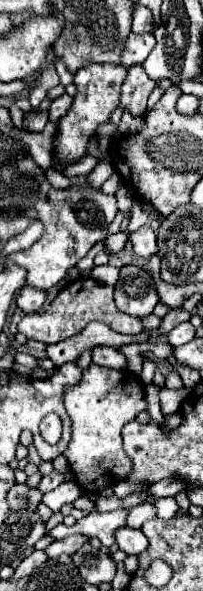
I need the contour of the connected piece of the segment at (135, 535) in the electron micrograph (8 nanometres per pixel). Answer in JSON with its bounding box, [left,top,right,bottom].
[116,527,148,555]

